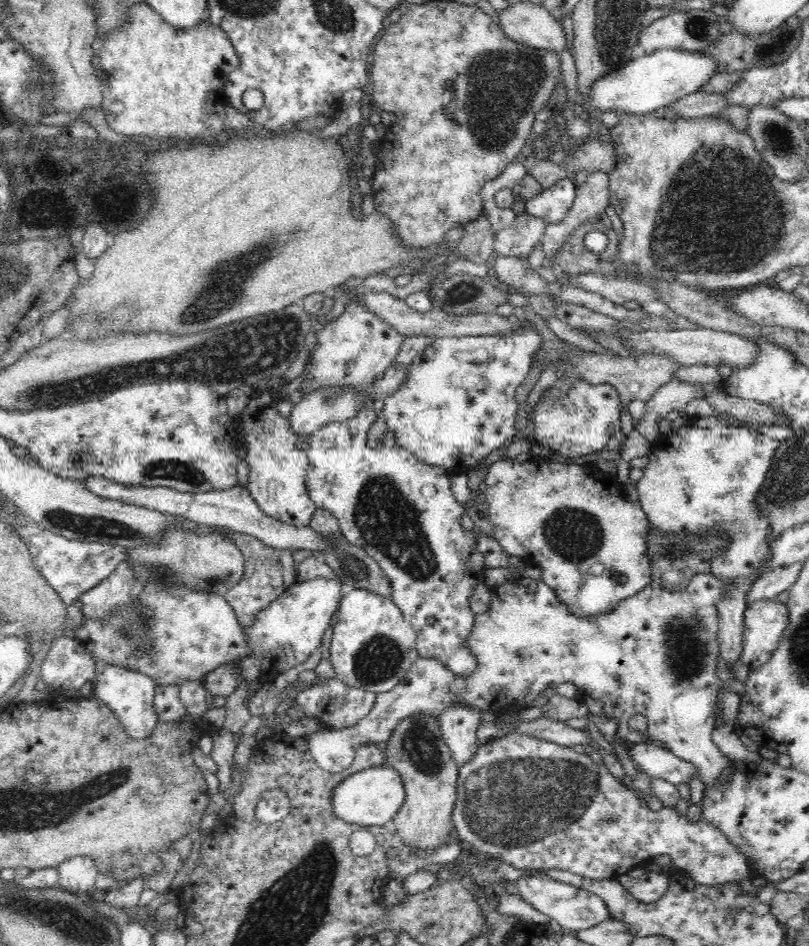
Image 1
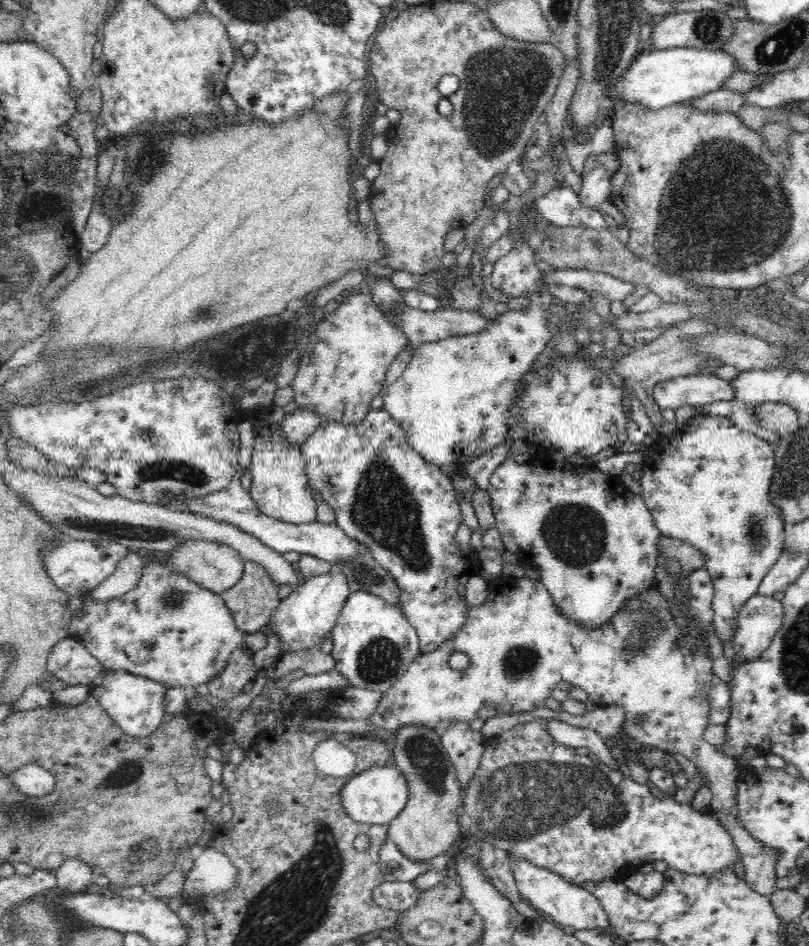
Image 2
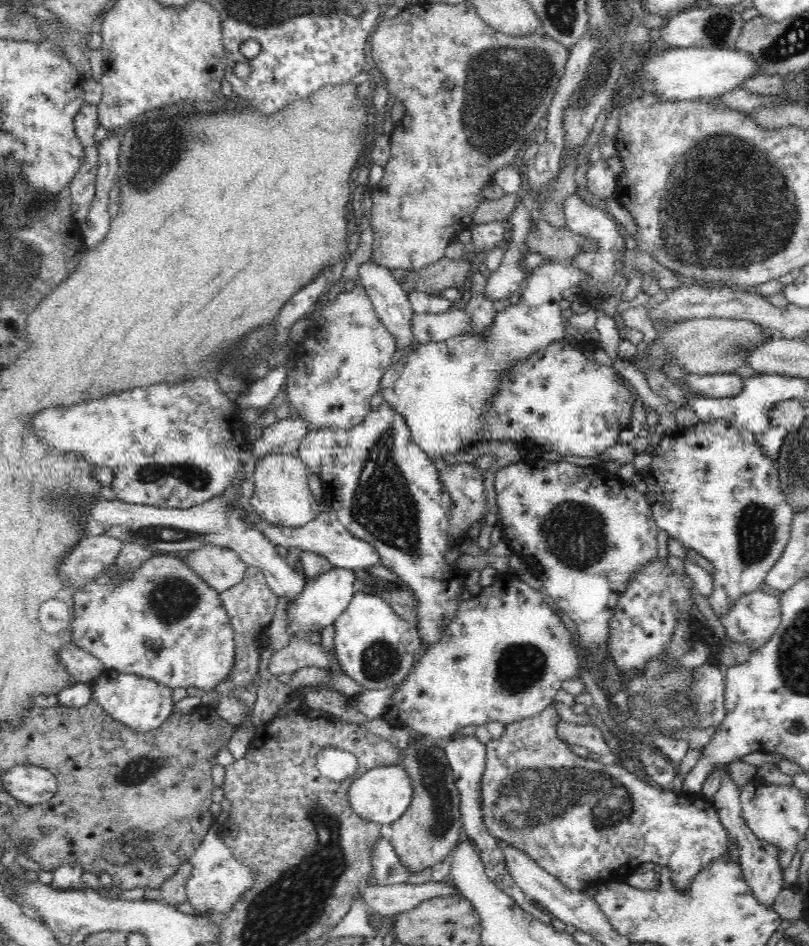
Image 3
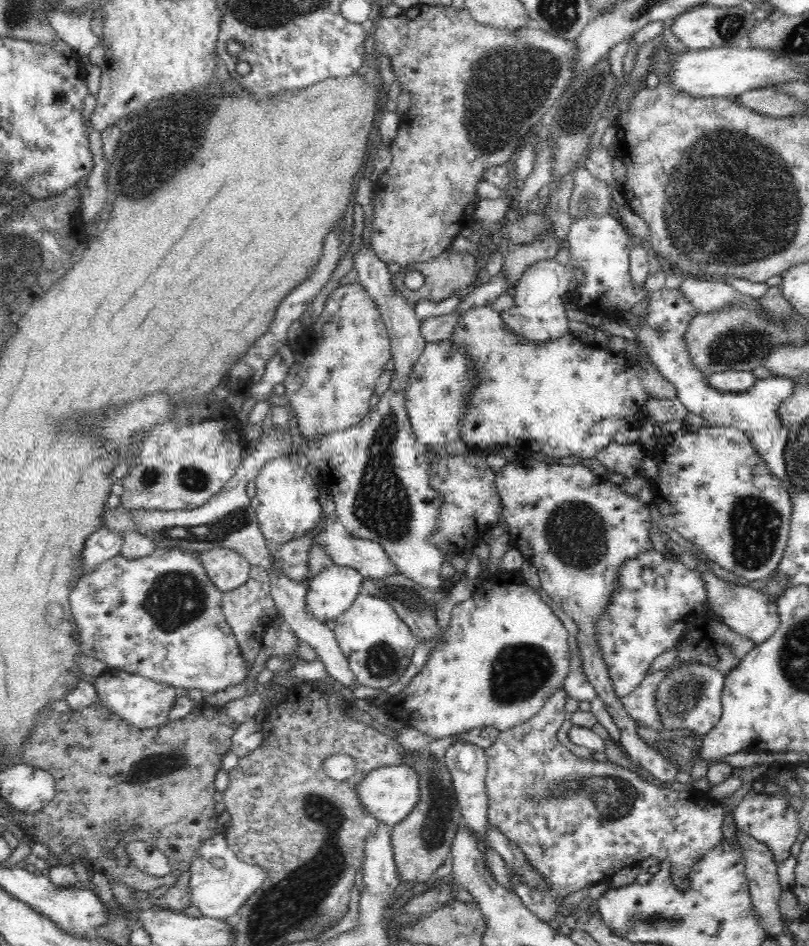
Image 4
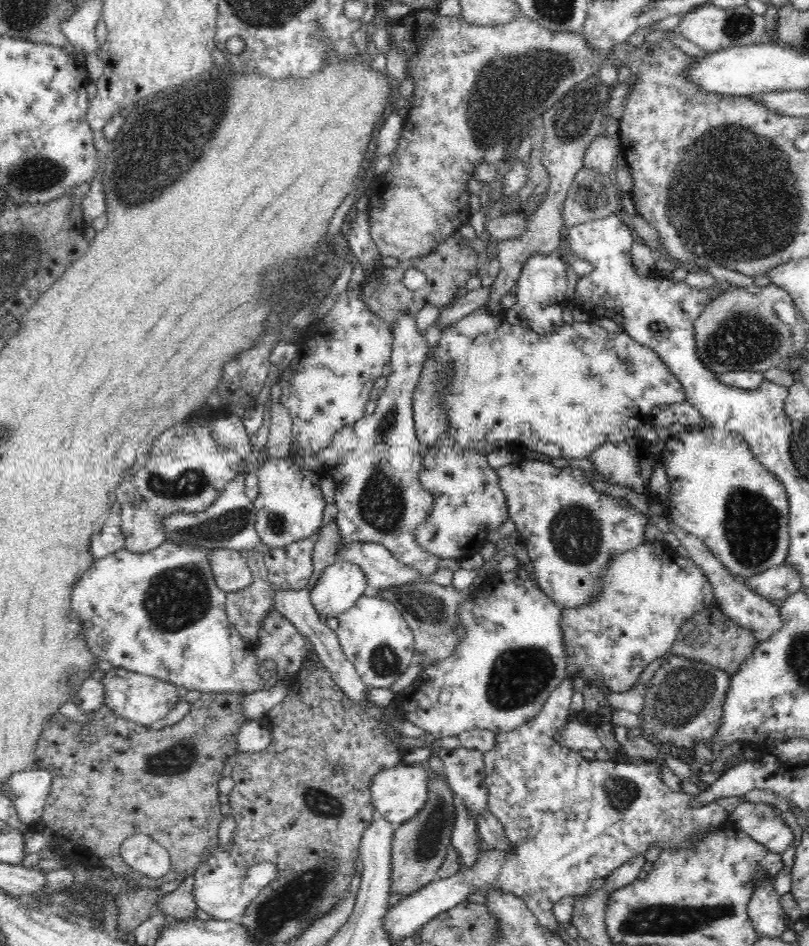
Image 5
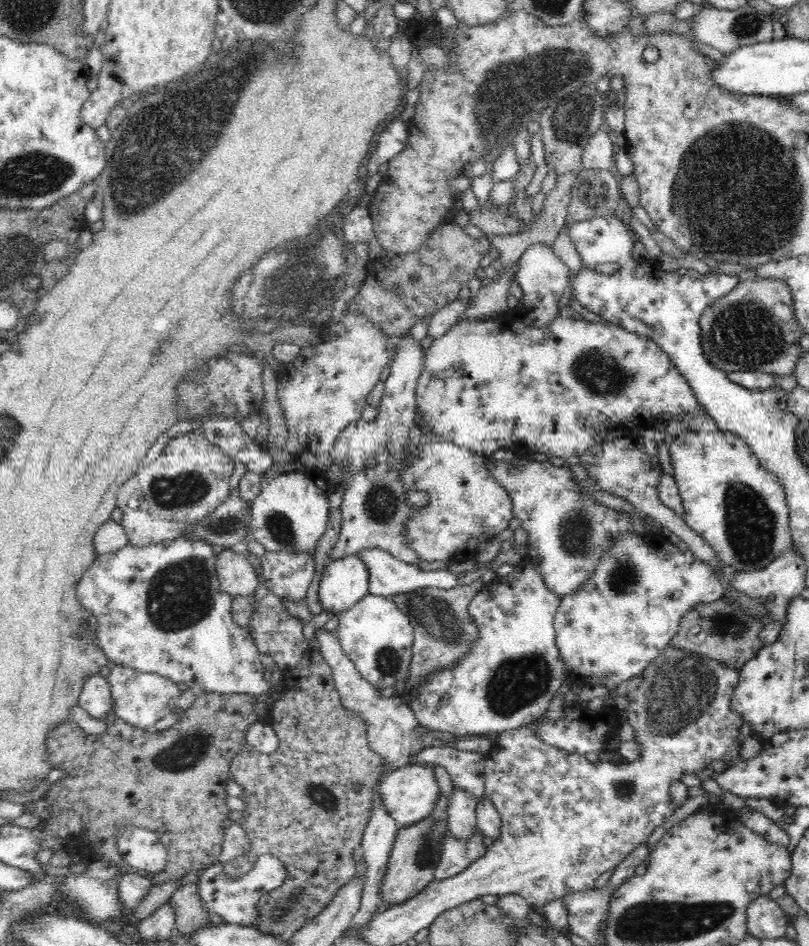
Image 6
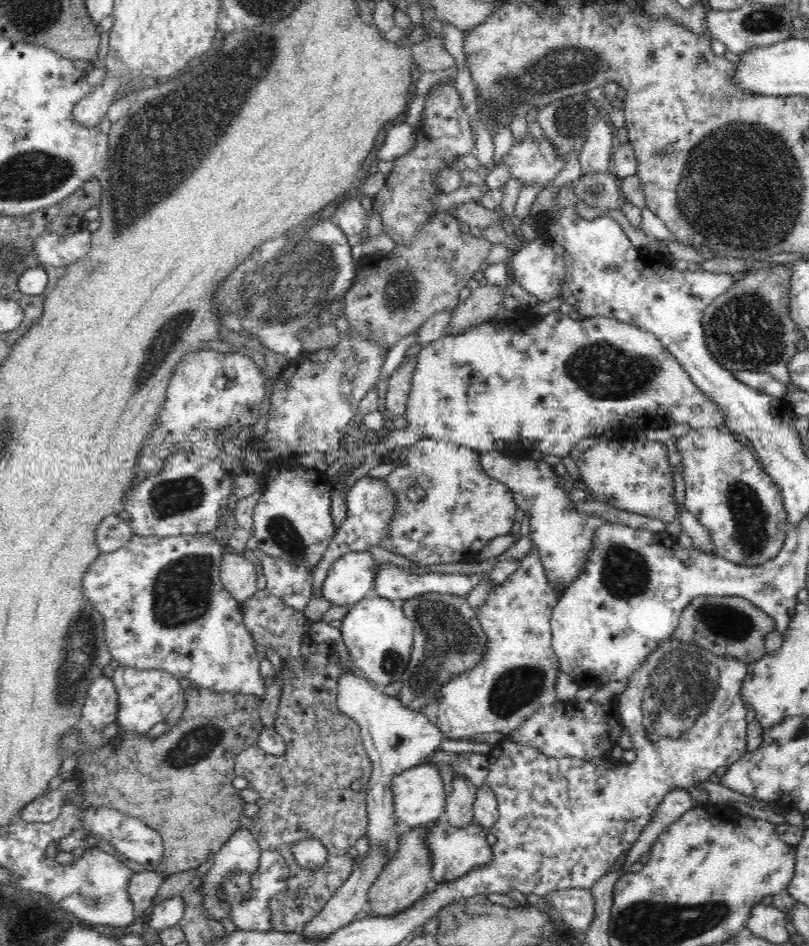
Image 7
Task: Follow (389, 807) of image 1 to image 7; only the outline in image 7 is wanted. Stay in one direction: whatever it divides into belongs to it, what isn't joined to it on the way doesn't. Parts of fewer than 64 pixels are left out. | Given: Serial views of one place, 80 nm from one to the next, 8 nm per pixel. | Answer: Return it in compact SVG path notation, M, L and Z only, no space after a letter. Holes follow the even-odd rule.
M423 763L392 777L391 789L397 819L406 822L410 827L425 827L432 821L445 818L447 796L444 793L440 768L433 764Z

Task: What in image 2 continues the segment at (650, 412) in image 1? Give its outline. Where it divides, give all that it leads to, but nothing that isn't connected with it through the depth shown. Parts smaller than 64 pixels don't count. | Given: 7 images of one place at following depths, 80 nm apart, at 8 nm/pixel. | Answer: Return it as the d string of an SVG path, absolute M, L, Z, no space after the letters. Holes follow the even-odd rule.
M694 376L670 378L658 382L653 388L653 398L662 410L682 408L682 406L712 405L714 402L730 401L736 398L730 381L714 376Z

